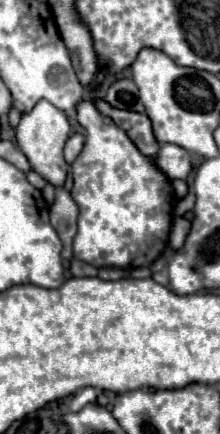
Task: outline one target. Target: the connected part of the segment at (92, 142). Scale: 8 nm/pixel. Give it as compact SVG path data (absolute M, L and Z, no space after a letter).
M90 100L76 104L76 118L88 134L84 150L72 164L72 198L80 206L74 258L96 268L150 266L168 240L174 200L172 184L152 160L140 154L124 130L104 124Z

